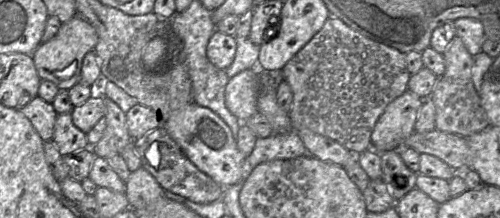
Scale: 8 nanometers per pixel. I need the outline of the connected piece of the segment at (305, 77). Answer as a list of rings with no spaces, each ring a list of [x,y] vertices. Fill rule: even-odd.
[[[330,16],[321,30],[288,61],[280,72],[280,77],[289,84],[293,93],[293,101],[288,112],[292,131],[311,130],[359,155],[371,148],[371,134],[377,120],[388,104],[407,90],[410,76],[405,54],[363,36],[341,20]]]

